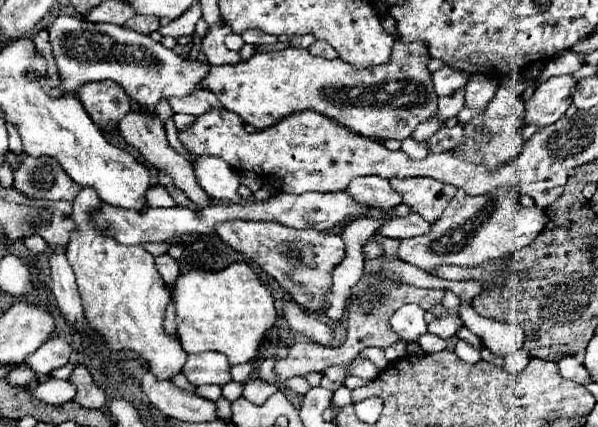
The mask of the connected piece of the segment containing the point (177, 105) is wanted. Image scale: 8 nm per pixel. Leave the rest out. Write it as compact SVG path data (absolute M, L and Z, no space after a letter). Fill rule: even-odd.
M198 89L186 97L170 97L168 101L174 113L190 113L190 115L202 115L212 107L220 107L220 101L208 89Z

